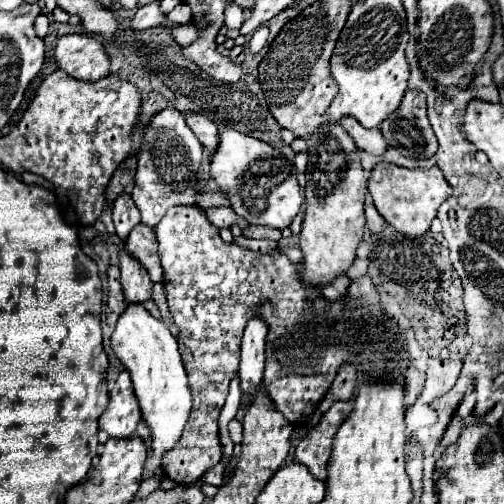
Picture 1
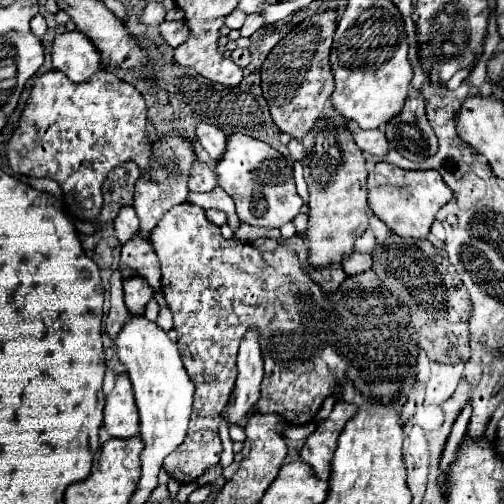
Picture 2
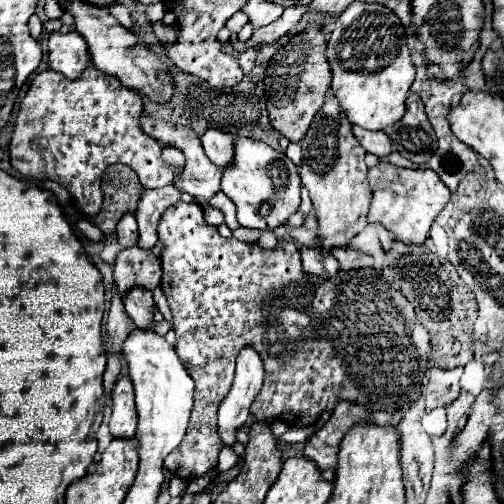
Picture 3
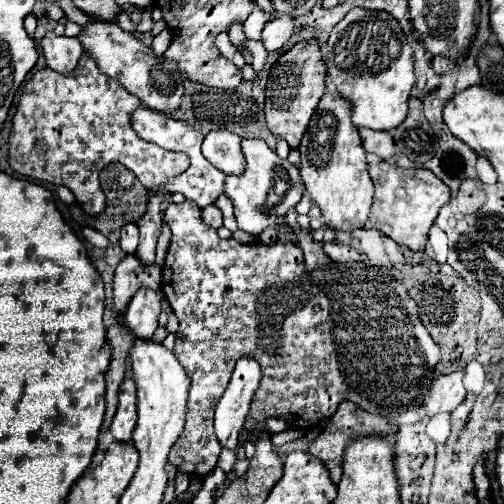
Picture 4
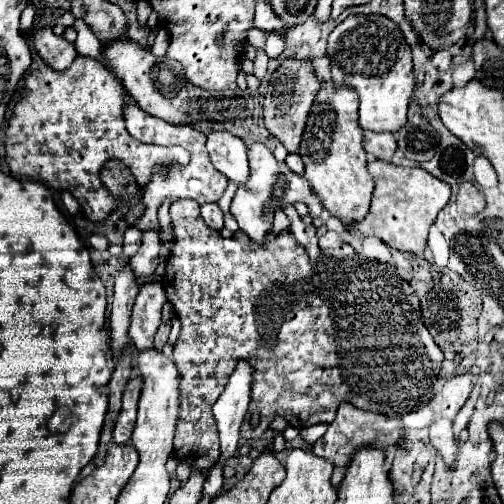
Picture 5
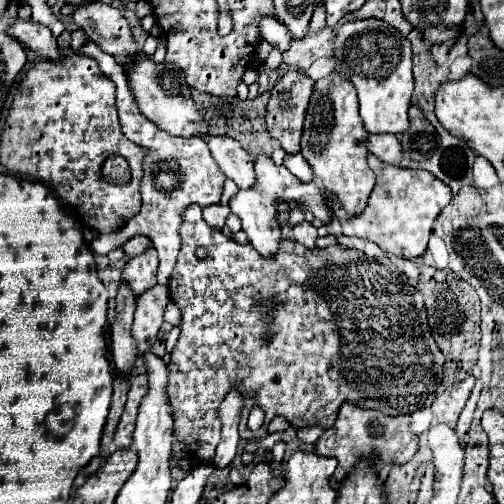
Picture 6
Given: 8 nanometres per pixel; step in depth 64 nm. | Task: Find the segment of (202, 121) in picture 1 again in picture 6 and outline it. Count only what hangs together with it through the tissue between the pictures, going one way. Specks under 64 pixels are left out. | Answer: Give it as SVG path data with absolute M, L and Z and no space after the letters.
M210 136L208 148L220 170L232 178L238 188L252 188L252 184L256 184L254 160L236 140L228 136Z

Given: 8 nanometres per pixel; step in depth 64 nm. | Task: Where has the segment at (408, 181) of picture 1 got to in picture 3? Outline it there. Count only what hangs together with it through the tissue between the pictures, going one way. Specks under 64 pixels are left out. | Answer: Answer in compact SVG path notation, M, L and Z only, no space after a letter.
M382 160L368 170L368 180L374 192L368 222L382 224L404 244L424 244L434 218L450 200L450 190L440 176L434 170L404 170Z

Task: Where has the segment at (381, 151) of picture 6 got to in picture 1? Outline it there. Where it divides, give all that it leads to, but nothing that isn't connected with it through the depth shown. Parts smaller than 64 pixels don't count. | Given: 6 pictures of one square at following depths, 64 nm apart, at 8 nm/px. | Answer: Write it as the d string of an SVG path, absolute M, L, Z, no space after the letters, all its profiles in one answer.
M346 116L344 120L340 120L340 124L354 138L354 142L356 142L356 146L360 150L364 150L368 154L378 154L378 156L386 152L388 144L386 144L386 140L384 140L384 136L382 136L382 132L378 128L366 130L360 124L356 124L356 120L352 120L350 116Z

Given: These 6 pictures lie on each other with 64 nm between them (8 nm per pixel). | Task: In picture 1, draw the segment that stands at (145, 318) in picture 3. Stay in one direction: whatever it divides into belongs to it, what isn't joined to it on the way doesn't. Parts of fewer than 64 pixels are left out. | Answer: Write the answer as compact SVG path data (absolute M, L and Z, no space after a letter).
M120 250L120 270L122 270L122 288L128 304L142 304L152 298L152 282L148 272L124 250Z

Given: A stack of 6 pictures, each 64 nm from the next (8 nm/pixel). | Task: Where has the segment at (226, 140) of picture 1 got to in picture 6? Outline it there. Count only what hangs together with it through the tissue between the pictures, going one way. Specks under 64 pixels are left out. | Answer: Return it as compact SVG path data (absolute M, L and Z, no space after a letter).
M260 156L254 162L254 168L258 170L258 186L250 188L250 190L238 190L228 206L232 210L232 214L236 214L242 220L242 230L248 234L250 244L260 252L260 256L264 258L272 258L278 252L278 244L282 240L282 232L280 226L276 224L276 206L274 202L286 200L286 202L302 202L304 206L308 206L308 210L314 214L314 218L320 218L324 224L328 224L332 220L332 210L326 204L324 194L320 192L320 188L314 182L300 182L294 174L290 174L284 166L276 166L268 156Z

